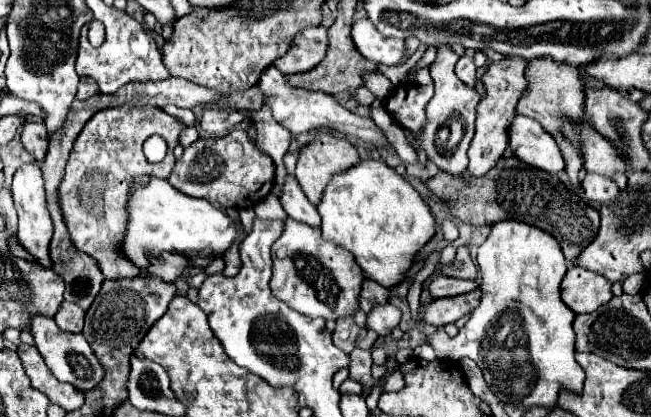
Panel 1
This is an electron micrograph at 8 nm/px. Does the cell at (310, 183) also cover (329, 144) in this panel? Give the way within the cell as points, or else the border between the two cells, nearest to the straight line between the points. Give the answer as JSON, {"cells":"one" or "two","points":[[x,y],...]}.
{"cells":"one","points":[[330,167]]}

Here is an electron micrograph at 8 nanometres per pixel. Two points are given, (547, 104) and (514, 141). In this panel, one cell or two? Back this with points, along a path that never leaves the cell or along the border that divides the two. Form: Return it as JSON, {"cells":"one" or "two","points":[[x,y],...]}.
{"cells":"two","points":[[518,114],[535,119],[553,136],[563,154],[566,165],[565,170]]}

